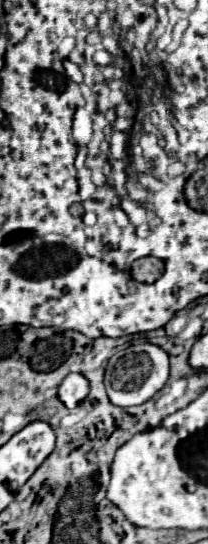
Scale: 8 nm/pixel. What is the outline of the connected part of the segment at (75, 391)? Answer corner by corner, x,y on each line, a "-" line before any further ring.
67,375
59,387
59,399
69,407
77,407
89,395
89,381
83,375

